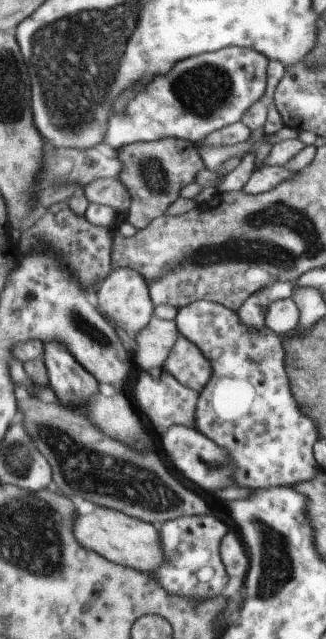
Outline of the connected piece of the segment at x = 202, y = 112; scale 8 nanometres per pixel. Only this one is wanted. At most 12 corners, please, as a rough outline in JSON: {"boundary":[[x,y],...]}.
{"boundary":[[268,58],[177,61],[112,113],[100,149],[195,144],[242,119]]}

